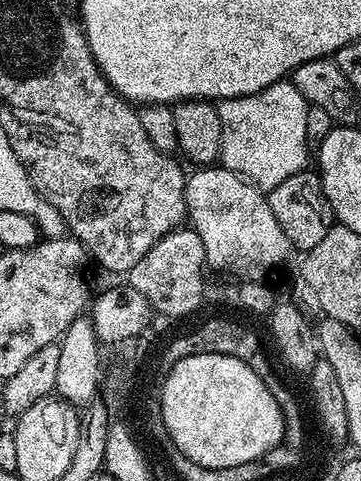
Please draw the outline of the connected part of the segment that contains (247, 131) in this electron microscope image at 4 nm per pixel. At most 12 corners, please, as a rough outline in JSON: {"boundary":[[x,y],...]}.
{"boundary":[[291,81],[217,104],[221,166],[269,193],[307,170]]}

